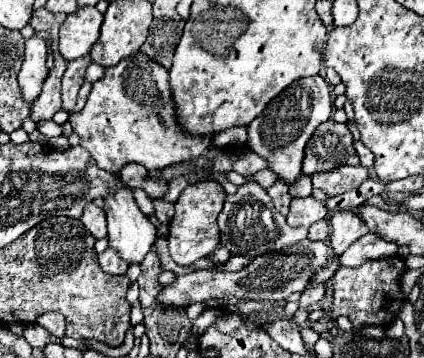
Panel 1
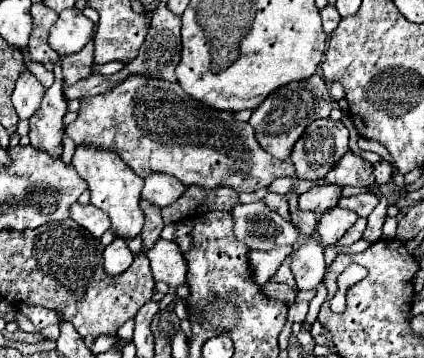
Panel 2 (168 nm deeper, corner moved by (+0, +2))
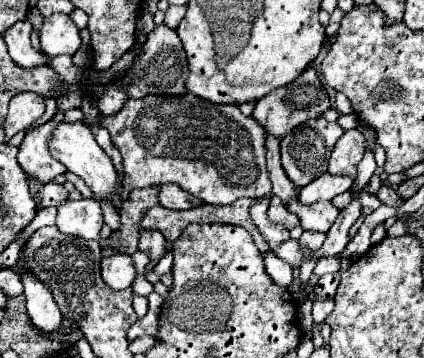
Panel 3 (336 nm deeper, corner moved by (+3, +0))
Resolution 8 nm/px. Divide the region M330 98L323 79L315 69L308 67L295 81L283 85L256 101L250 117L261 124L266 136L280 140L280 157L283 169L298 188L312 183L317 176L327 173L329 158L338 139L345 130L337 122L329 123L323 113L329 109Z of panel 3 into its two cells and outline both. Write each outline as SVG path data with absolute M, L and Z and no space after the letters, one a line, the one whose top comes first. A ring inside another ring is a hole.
M310 66L289 85L274 89L269 95L265 95L265 97L256 101L250 117L261 124L266 136L277 137L280 140L290 131L293 131L294 127L300 126L309 119L322 117L323 113L331 106L329 101L330 98L323 86L321 75L315 67Z
M325 117L309 119L280 139L280 157L283 169L293 184L298 188L312 183L317 176L327 173L329 158L338 139L345 130L337 122L329 123Z

